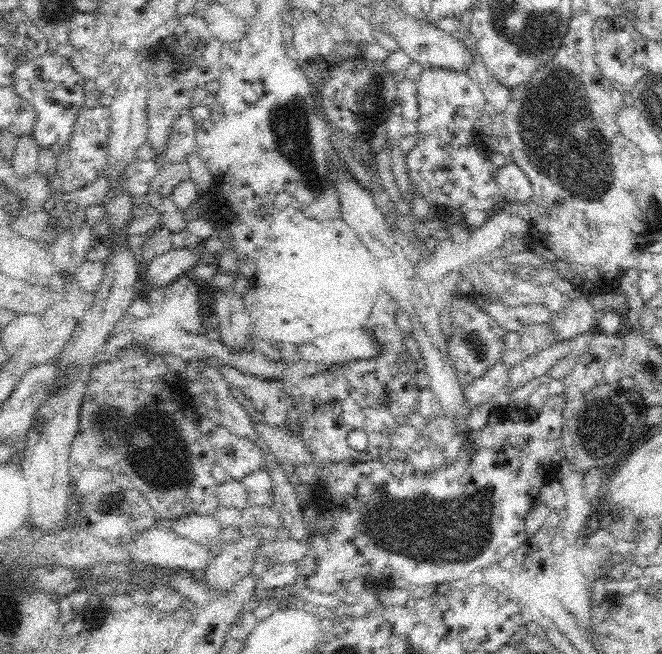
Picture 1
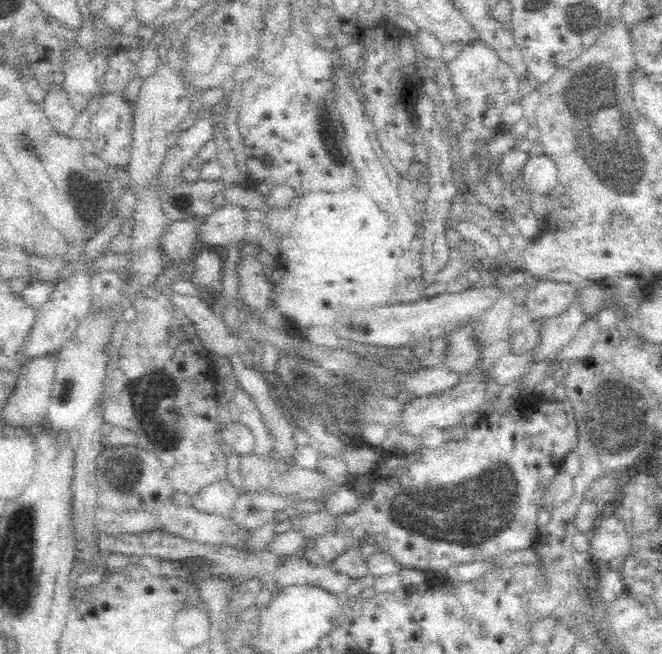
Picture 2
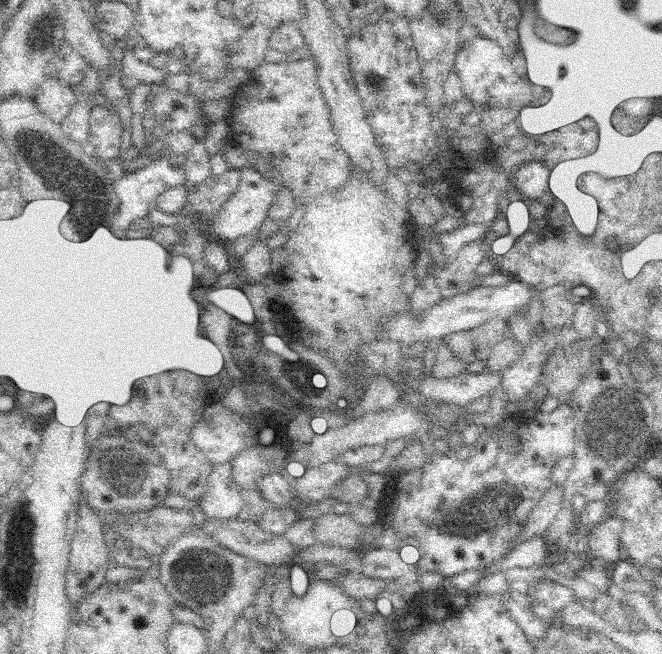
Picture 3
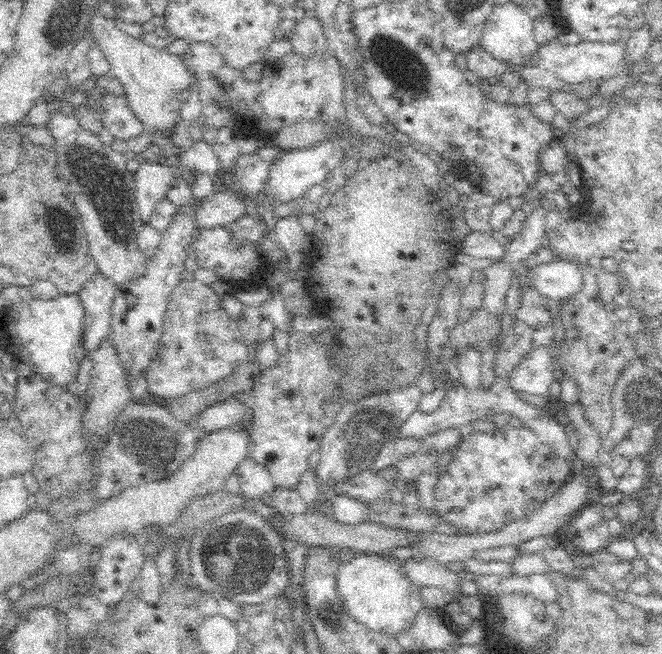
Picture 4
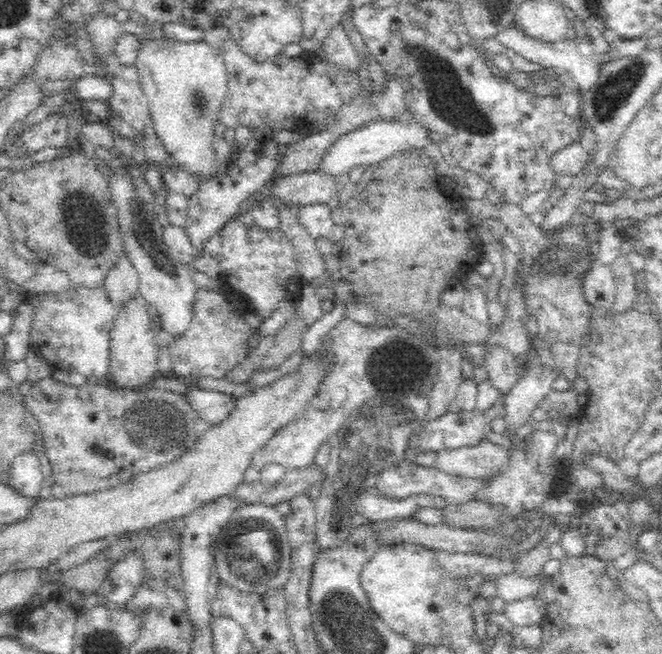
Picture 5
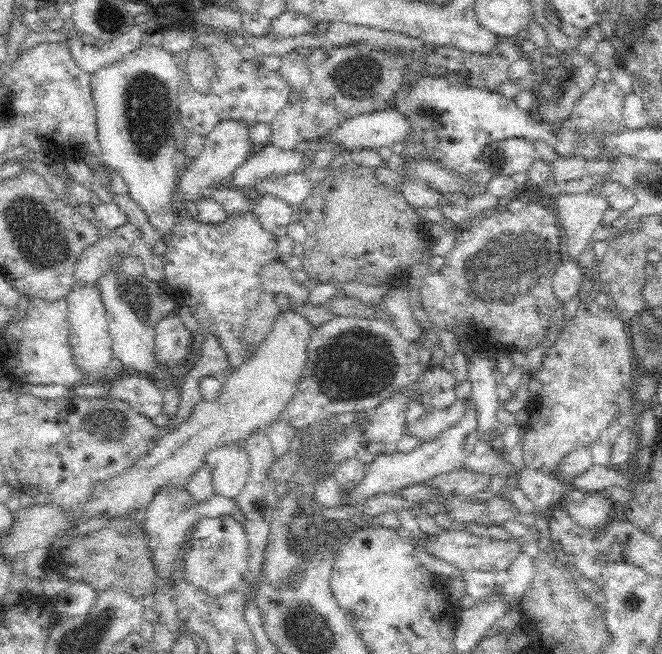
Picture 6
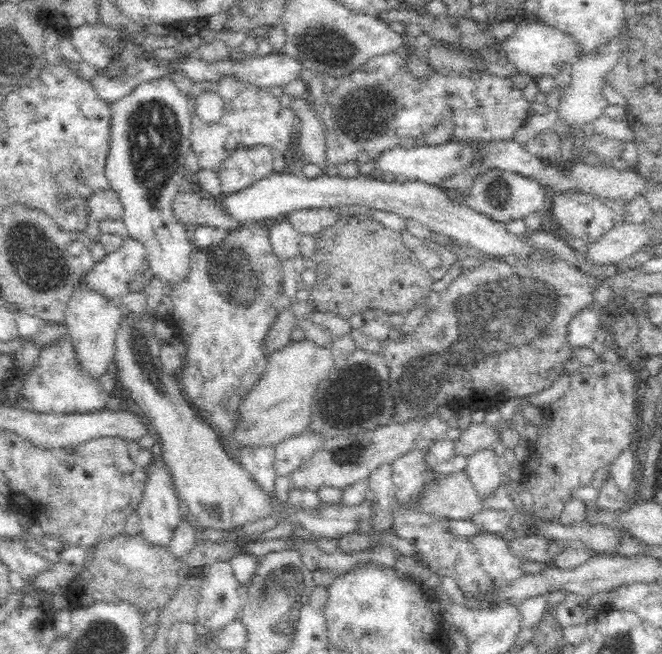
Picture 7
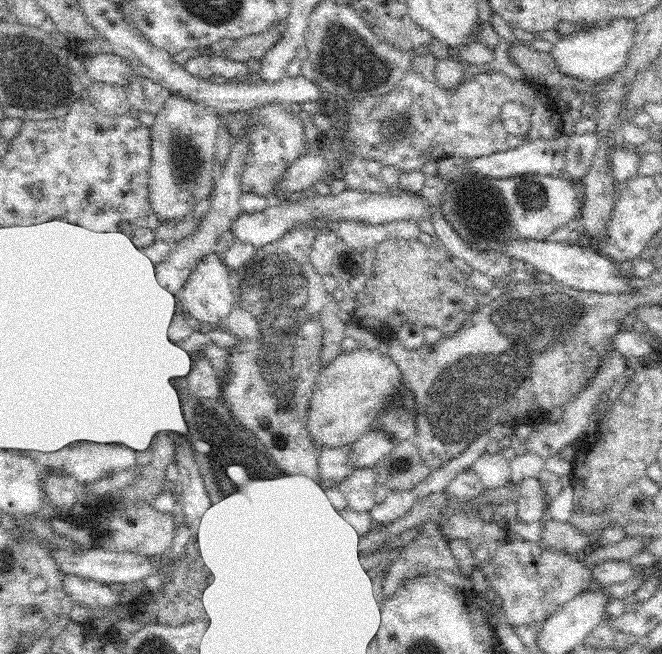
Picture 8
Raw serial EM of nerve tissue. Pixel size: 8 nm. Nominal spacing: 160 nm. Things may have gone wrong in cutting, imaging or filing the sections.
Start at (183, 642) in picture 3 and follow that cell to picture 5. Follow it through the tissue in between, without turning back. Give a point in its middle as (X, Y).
(228, 635)

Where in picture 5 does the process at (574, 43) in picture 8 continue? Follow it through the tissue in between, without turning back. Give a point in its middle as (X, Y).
(543, 19)

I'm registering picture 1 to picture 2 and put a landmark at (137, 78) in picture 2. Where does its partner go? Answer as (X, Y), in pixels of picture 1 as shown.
(101, 108)

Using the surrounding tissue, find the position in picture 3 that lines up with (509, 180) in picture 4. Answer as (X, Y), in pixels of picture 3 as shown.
(485, 207)

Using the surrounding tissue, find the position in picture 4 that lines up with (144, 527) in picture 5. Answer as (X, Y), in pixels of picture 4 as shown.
(129, 538)

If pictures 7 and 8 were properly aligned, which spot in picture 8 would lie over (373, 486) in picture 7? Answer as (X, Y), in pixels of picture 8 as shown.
(416, 499)

